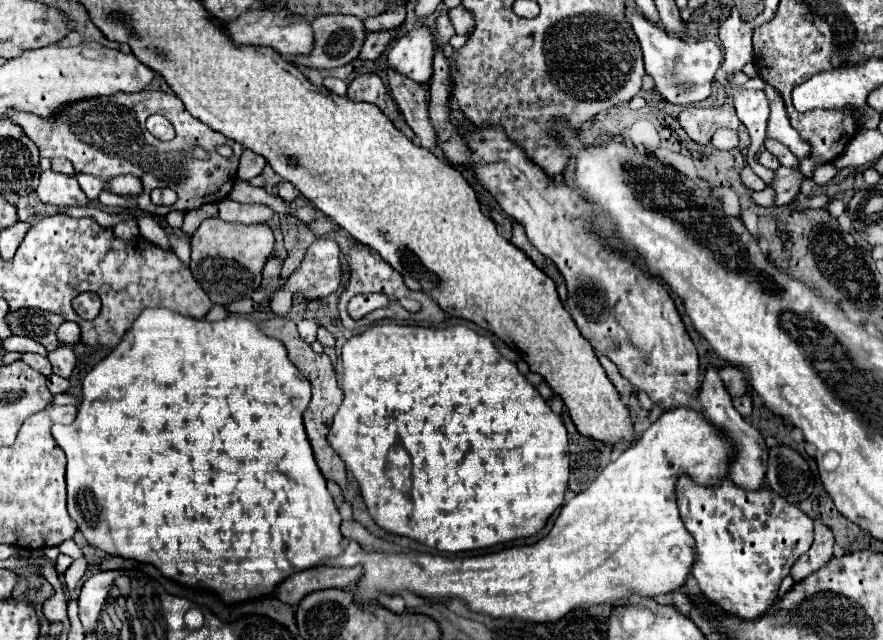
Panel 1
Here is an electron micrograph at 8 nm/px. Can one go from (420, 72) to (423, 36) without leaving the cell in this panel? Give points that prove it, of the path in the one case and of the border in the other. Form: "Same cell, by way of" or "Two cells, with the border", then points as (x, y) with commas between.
Same cell, by way of (416, 54)

